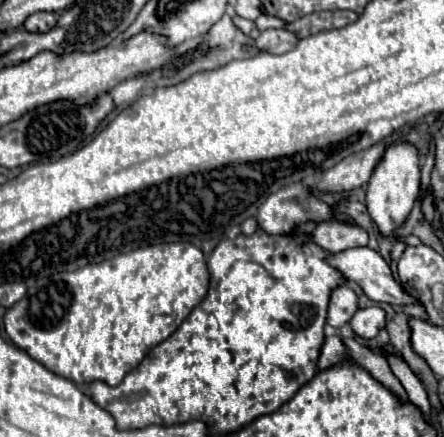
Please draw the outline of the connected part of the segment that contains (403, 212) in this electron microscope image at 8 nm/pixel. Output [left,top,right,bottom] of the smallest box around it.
[366,143,420,235]

